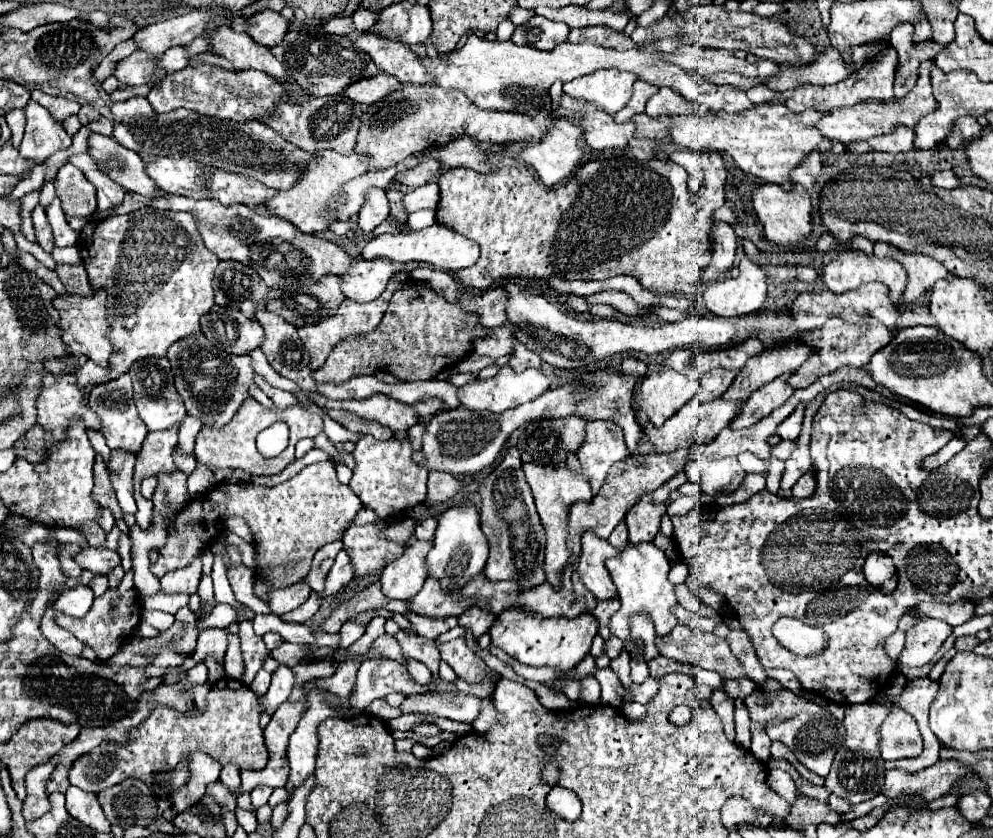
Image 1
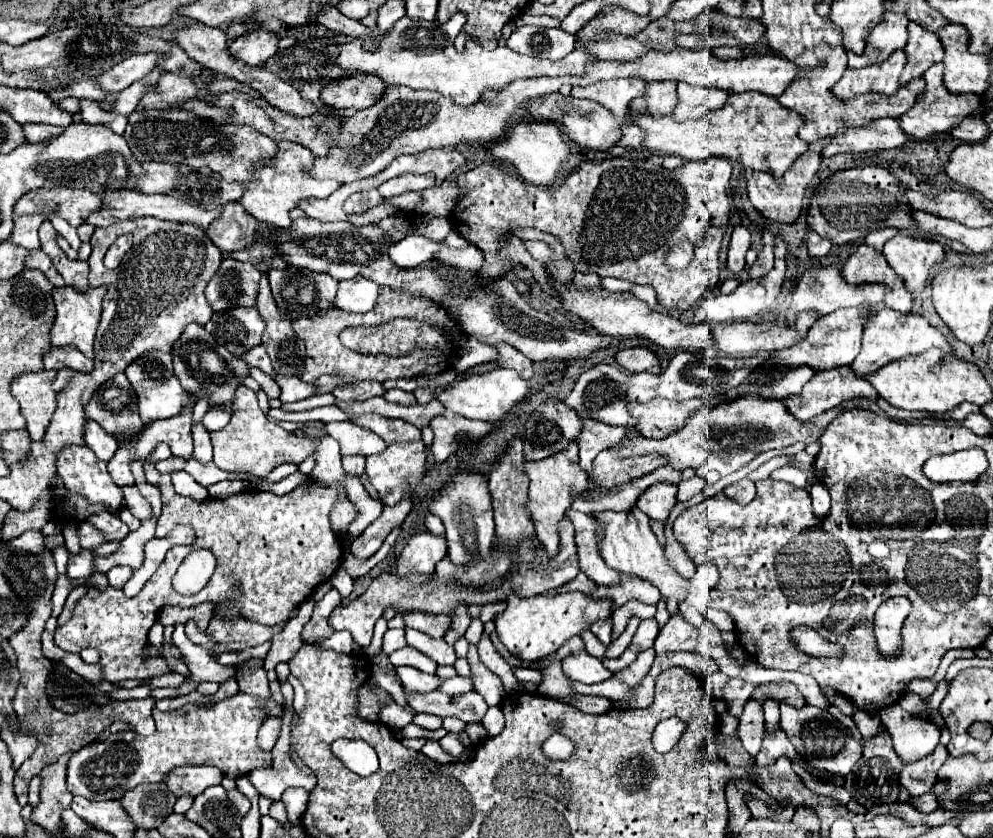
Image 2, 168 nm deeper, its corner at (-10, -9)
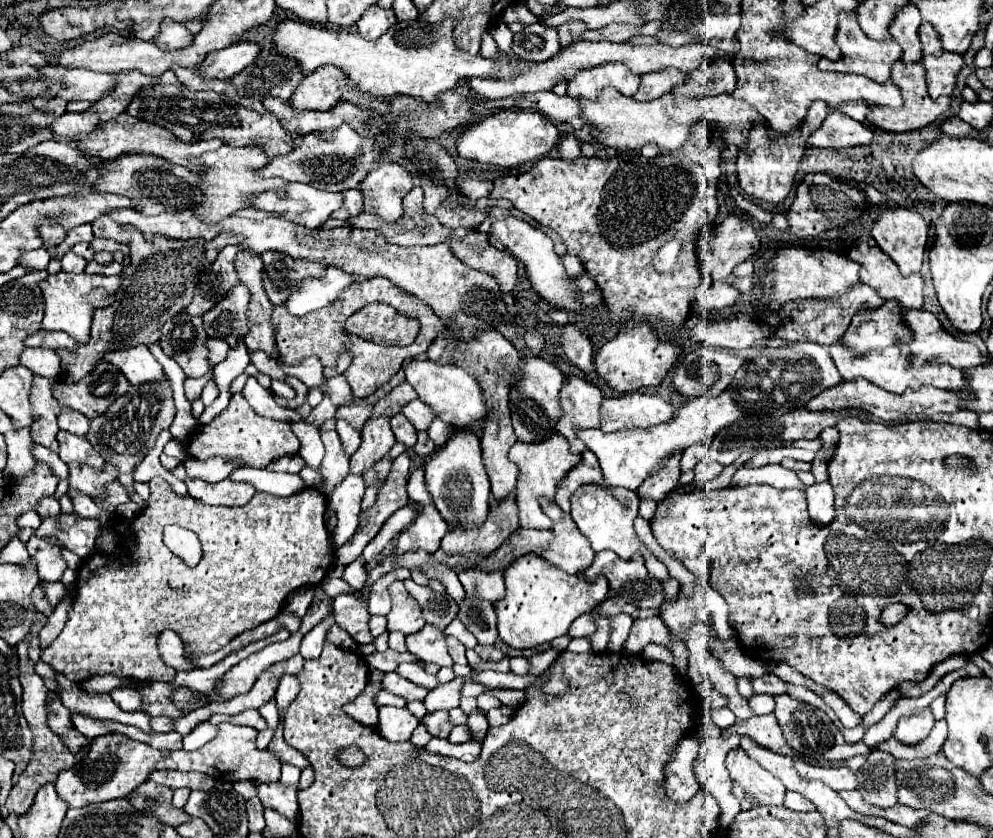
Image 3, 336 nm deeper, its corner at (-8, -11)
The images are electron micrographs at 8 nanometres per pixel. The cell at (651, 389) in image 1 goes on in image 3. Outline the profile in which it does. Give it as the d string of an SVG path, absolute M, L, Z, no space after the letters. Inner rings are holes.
M639 391L603 401L601 431L625 429L653 429L655 425L675 419L677 409L657 395L643 395Z

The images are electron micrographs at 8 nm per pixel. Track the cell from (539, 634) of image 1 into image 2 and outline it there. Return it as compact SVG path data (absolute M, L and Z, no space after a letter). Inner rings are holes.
M567 591L557 595L533 595L521 597L511 593L507 597L507 607L503 613L497 615L497 635L501 643L519 659L525 661L539 661L553 651L557 651L567 639L577 637L581 631L589 629L595 621L607 619L611 615L611 601L609 599L591 599L579 591Z

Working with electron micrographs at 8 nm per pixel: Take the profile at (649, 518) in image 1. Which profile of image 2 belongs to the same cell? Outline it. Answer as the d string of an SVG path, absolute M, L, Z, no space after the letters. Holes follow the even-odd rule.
M655 483L637 499L637 507L645 511L651 519L665 523L669 511L677 503L677 485L673 483Z

